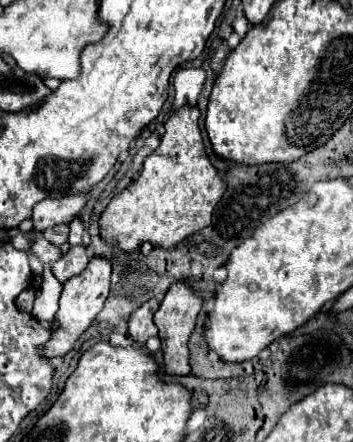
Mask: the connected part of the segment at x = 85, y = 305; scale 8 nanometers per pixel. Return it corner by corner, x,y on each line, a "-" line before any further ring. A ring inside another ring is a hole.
93,256
89,260
87,268
79,276
73,276
71,280
67,280
63,284
63,292
61,292
61,298
59,298
59,312
55,314
55,320
61,326
55,334
51,334
49,342
41,346
43,356
47,356
47,358
65,356
73,348
75,340
91,326
95,316
101,312
101,308
107,300
107,294
109,294
109,286
111,286
109,278
111,278
111,260
107,260
103,256

